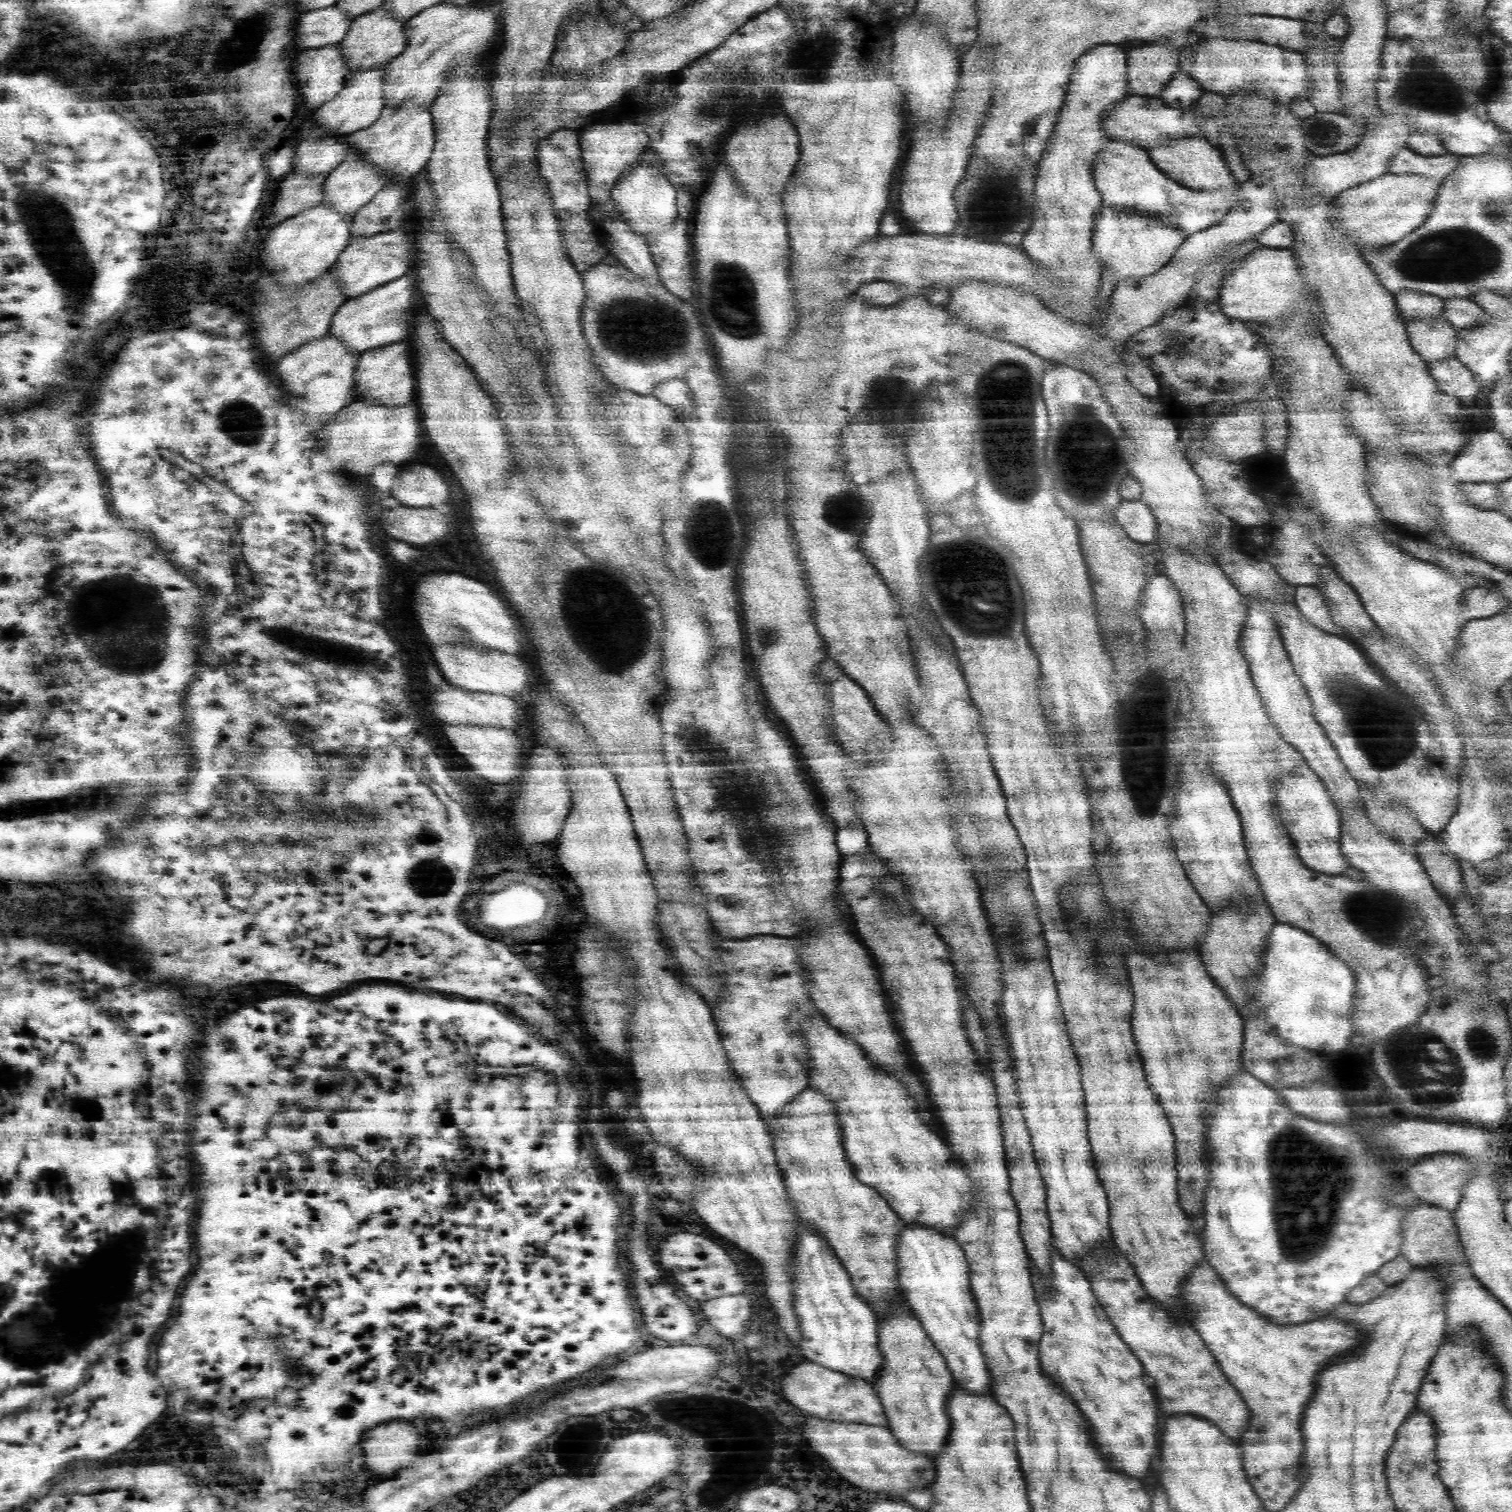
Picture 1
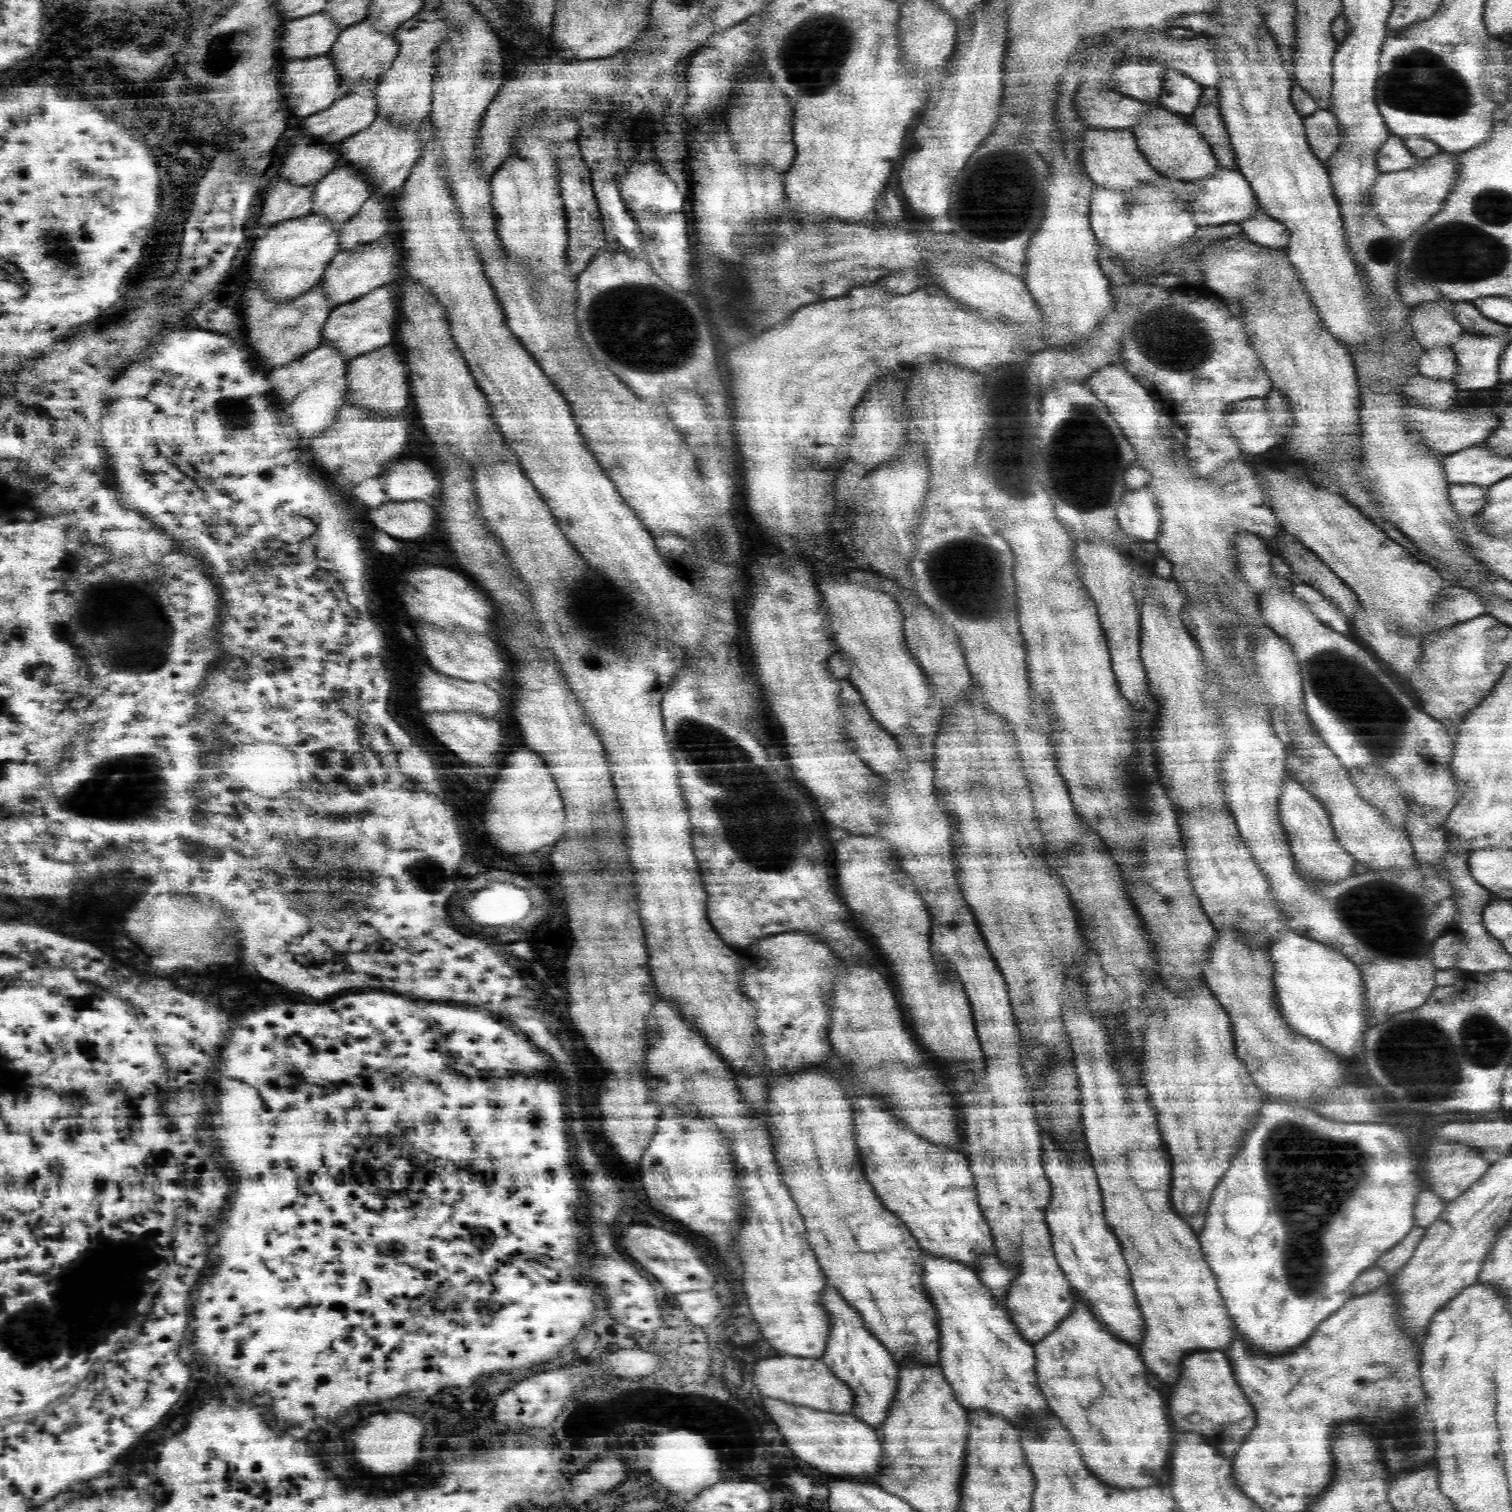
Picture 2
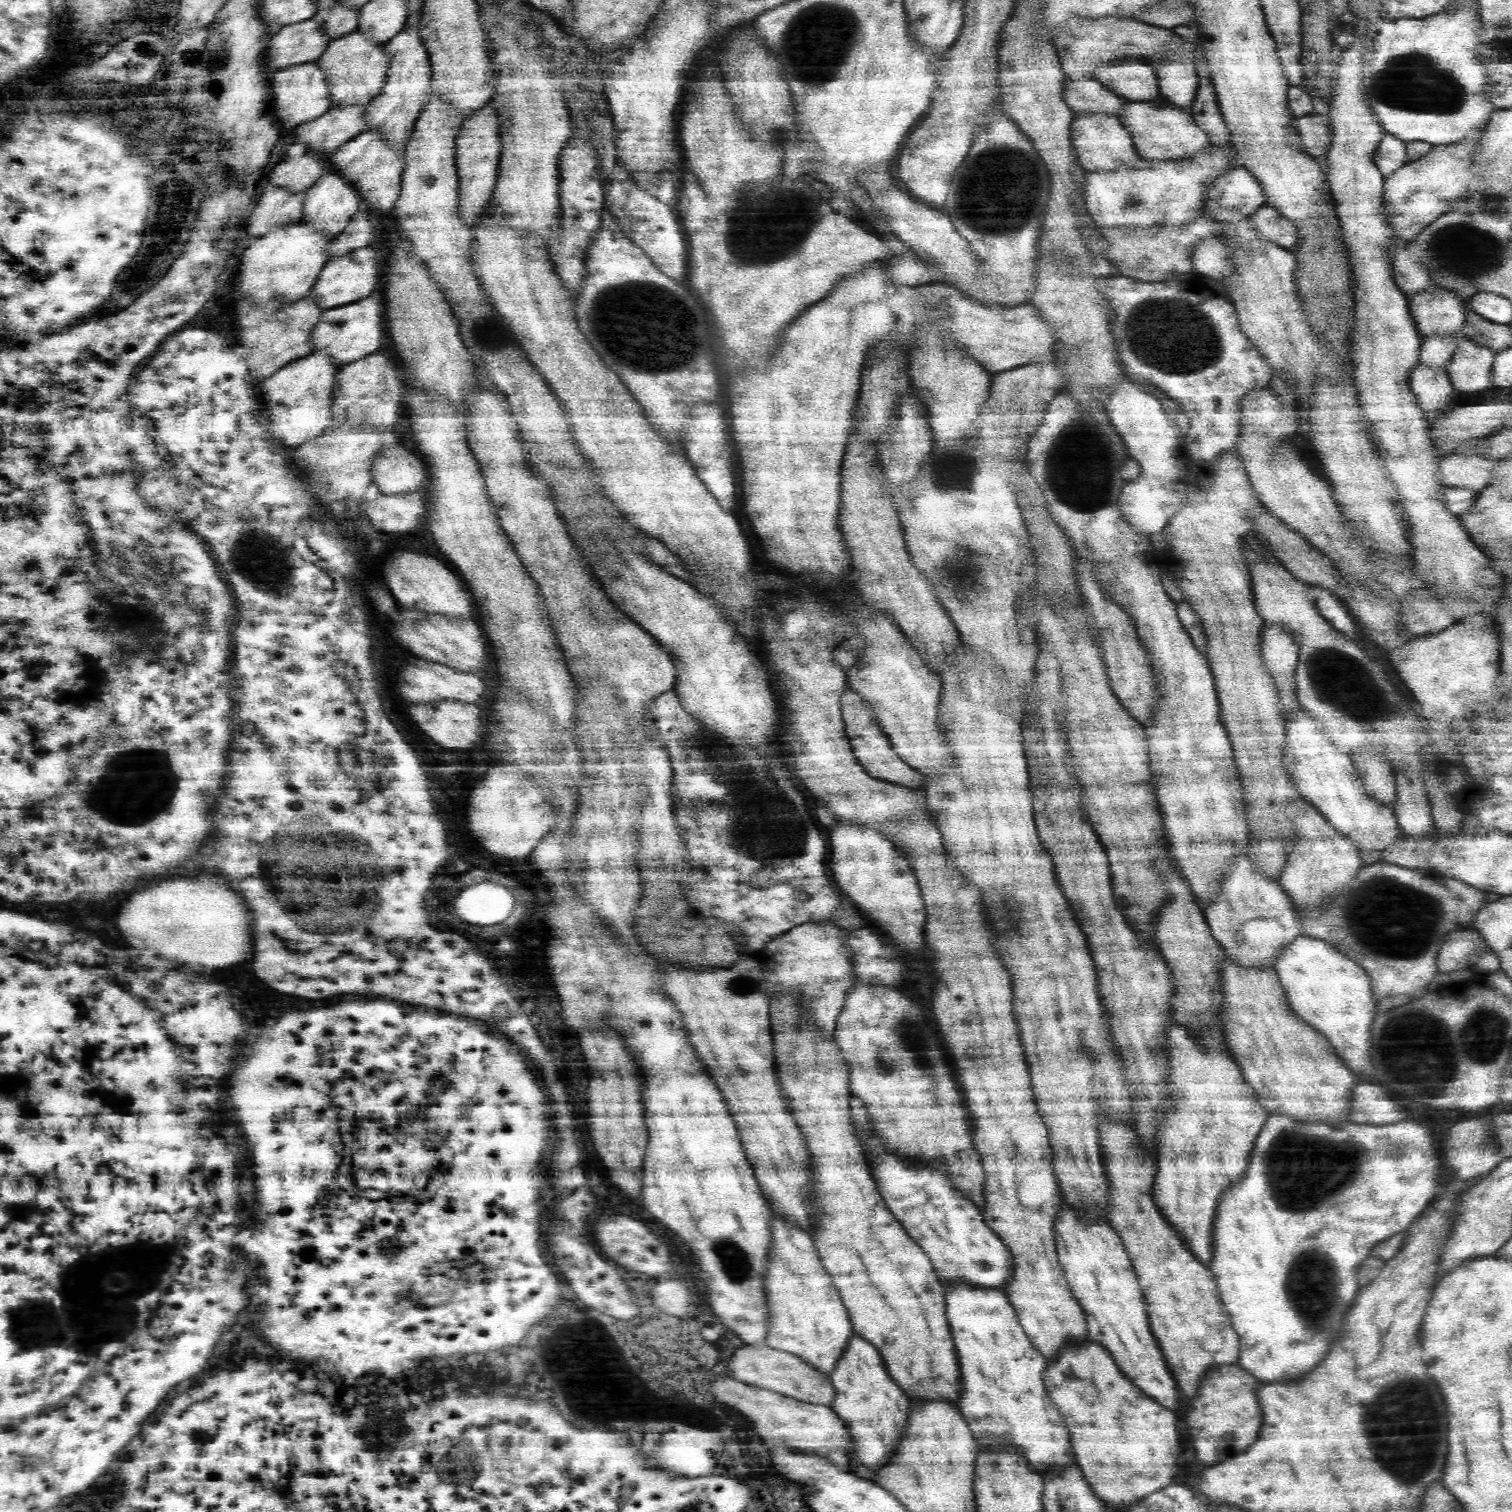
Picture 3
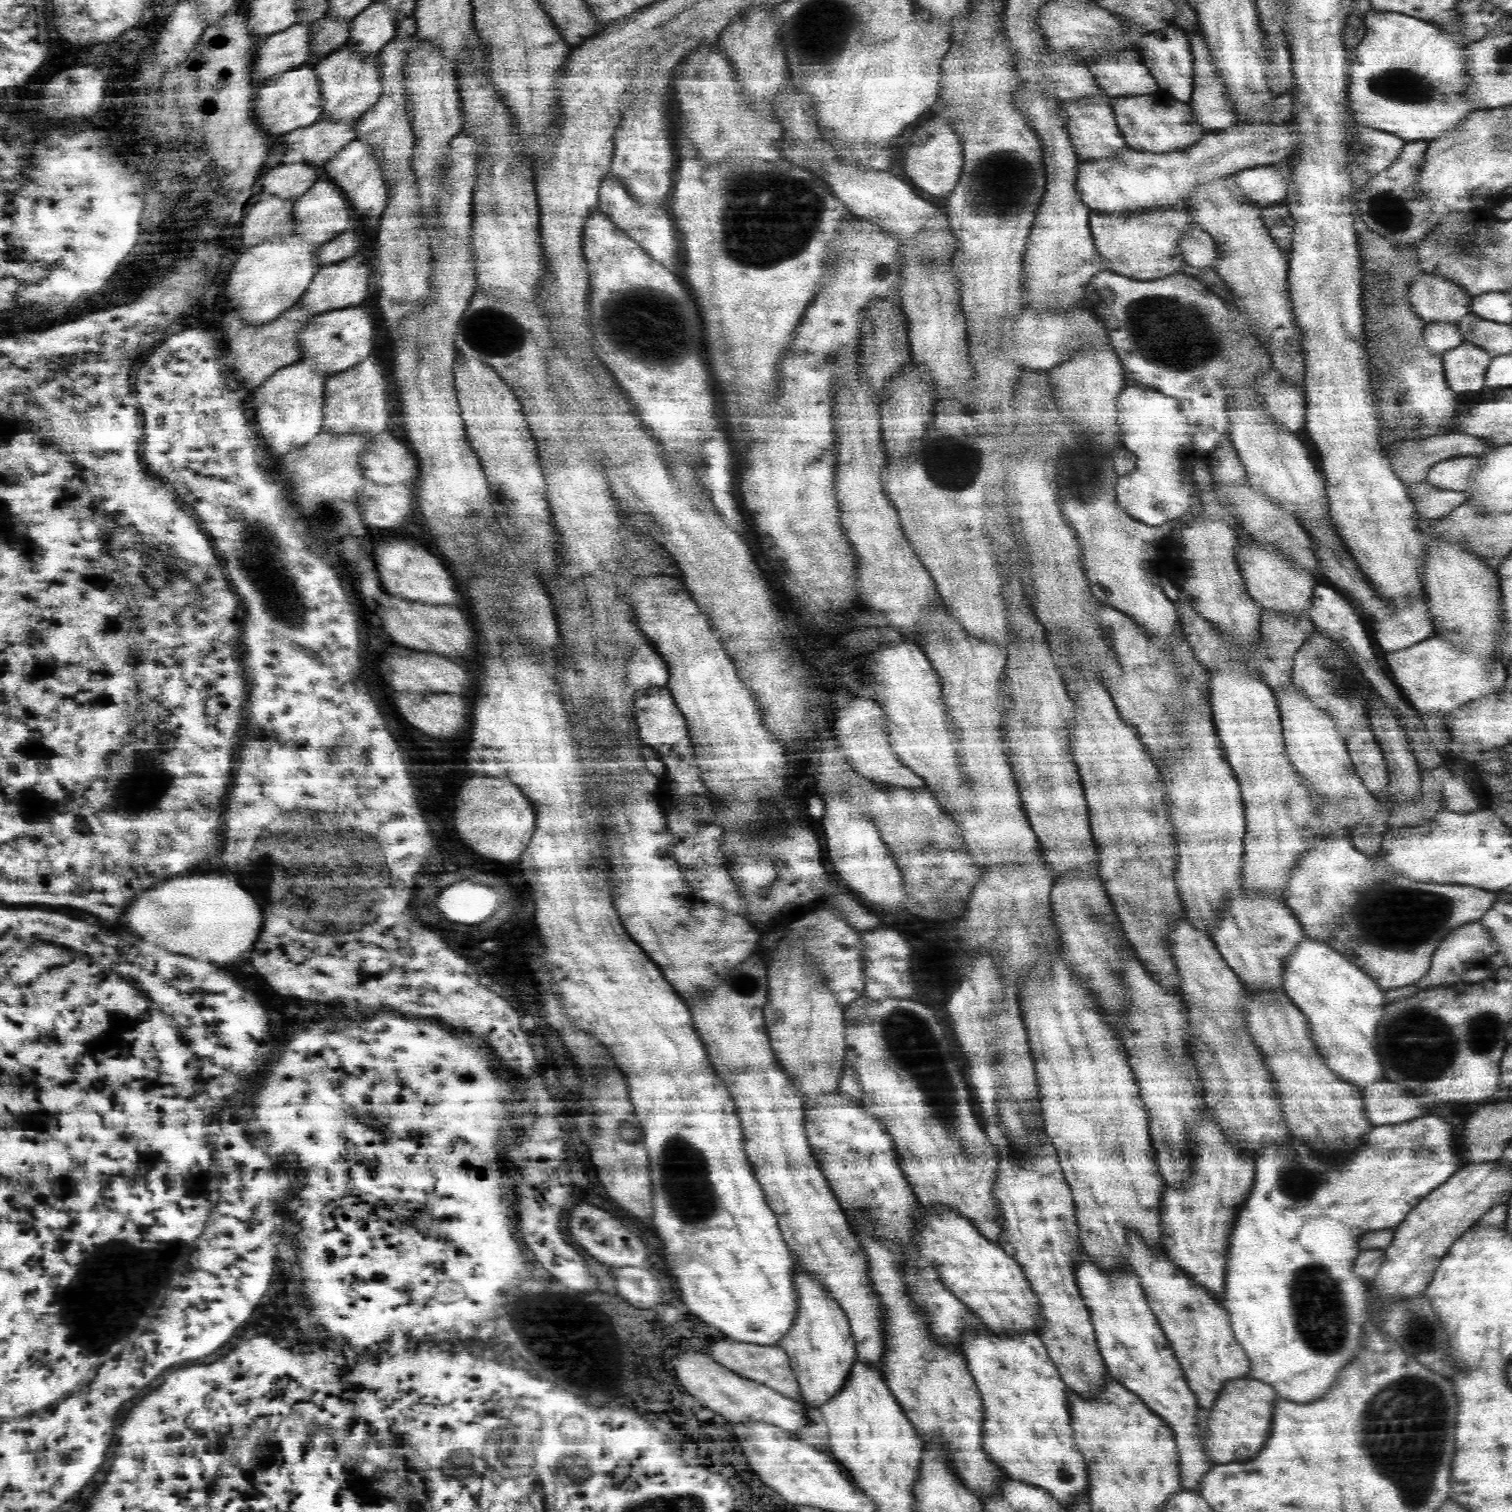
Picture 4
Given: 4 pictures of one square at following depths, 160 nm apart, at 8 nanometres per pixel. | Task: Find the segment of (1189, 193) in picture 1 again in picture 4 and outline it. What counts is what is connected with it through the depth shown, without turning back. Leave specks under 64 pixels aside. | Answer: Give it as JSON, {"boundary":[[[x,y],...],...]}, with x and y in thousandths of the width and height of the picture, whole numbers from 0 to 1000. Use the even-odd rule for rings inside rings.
{"boundary":[[[722,65],[722,67],[713,67],[713,70],[706,71],[708,78],[705,79],[705,86],[714,106],[731,104],[739,99],[746,98],[737,79],[737,74],[734,68],[728,65]],[[835,108],[835,111],[825,110],[818,113],[818,120],[820,120],[821,128],[824,131],[834,135],[849,132],[851,130],[852,122],[841,111],[841,108]]]}

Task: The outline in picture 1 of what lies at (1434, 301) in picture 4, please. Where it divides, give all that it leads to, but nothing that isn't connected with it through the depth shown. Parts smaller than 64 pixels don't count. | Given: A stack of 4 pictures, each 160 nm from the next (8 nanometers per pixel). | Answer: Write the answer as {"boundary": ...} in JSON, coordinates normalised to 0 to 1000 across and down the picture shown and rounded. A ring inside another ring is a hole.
{"boundary":[[[954,209],[934,211],[929,213],[933,228],[940,235],[942,240],[955,238],[956,236],[962,236],[964,230],[964,216],[960,216]]]}

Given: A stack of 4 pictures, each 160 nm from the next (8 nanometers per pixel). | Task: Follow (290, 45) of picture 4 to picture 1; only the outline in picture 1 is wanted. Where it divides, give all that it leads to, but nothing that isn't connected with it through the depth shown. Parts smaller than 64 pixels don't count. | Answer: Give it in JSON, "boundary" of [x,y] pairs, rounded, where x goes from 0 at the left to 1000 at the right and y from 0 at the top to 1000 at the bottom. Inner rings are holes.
{"boundary":[[[222,3],[210,5],[200,9],[197,16],[196,28],[201,32],[214,32],[224,30],[231,20],[233,11],[229,11]],[[213,22],[213,24],[202,24]]]}

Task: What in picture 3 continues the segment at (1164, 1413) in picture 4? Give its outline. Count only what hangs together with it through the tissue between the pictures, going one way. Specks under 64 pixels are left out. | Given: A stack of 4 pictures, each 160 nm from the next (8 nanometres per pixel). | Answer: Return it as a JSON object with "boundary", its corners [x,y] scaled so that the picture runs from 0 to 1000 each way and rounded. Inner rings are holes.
{"boundary":[[[704,796],[697,811],[700,834],[704,839],[706,851],[718,870],[720,886],[728,889],[733,897],[737,897],[741,906],[763,926],[774,933],[779,933],[779,918],[774,910],[762,878],[747,831],[738,814],[732,810],[714,810],[708,797]]]}

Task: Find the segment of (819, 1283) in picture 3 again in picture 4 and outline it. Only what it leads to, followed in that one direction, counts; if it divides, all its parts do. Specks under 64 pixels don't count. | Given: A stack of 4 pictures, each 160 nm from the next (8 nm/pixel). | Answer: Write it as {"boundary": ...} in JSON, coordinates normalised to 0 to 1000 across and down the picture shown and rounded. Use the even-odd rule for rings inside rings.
{"boundary":[[[530,839],[528,839],[528,843],[530,843],[530,869],[527,870],[524,879],[521,880],[514,890],[522,897],[524,906],[528,912],[528,920],[530,921],[530,929],[534,931],[541,931],[546,930],[549,925],[554,923],[554,921],[558,919],[567,899],[567,894],[560,868]]]}

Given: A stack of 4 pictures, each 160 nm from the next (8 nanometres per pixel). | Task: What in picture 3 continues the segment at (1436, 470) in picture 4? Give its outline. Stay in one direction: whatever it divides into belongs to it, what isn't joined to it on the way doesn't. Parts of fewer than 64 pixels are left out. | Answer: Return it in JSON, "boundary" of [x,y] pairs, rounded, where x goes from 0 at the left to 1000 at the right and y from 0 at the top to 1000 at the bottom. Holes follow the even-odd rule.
{"boundary":[[[956,302],[951,305],[951,316],[954,321],[979,324],[985,319],[985,311],[991,308],[989,304],[979,302]]]}

